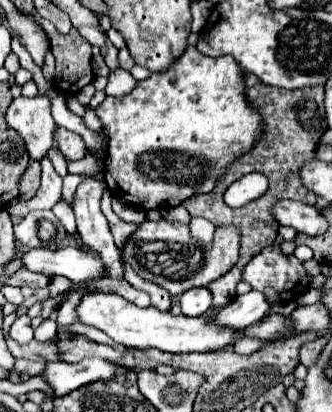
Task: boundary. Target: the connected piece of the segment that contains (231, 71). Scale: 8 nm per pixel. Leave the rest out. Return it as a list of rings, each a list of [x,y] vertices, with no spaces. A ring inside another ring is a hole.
[[[188,47],[186,53],[182,55],[182,61],[178,61],[178,65],[174,65],[174,69],[170,69],[170,73],[158,73],[158,75],[150,75],[144,81],[138,81],[136,87],[128,95],[124,95],[124,97],[106,97],[102,101],[102,105],[96,109],[96,115],[100,117],[102,125],[110,133],[108,135],[106,159],[104,159],[104,177],[106,177],[106,183],[110,187],[112,195],[122,199],[122,201],[126,201],[126,203],[142,207],[144,211],[150,211],[150,209],[160,209],[160,207],[166,207],[166,205],[178,207],[180,203],[184,203],[192,195],[212,193],[216,183],[218,183],[218,179],[228,173],[230,165],[234,161],[238,161],[238,157],[242,157],[242,153],[248,153],[250,149],[254,149],[256,143],[258,143],[258,137],[262,137],[264,131],[266,131],[266,123],[264,123],[260,111],[246,97],[246,81],[244,79],[246,79],[246,73],[242,73],[242,69],[240,69],[240,65],[236,63],[234,57],[230,57],[230,55],[206,57],[206,55],[198,53],[196,47]]]

